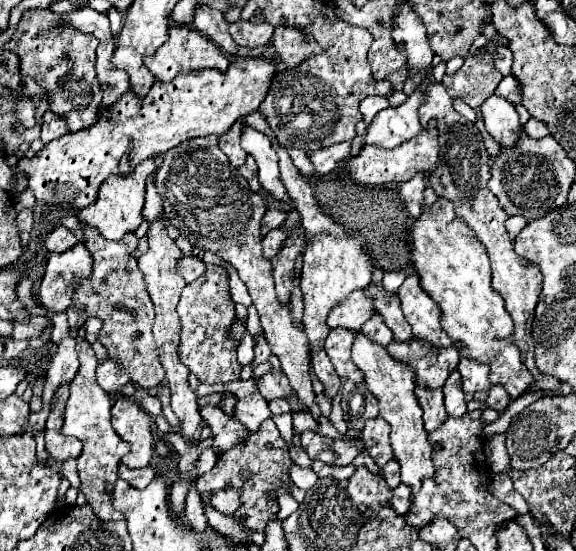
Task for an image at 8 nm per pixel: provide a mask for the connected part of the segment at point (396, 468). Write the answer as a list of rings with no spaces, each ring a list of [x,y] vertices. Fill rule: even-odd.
[[[392,458],[386,466],[384,466],[384,480],[388,482],[390,488],[396,488],[400,484],[400,464],[396,458]]]

